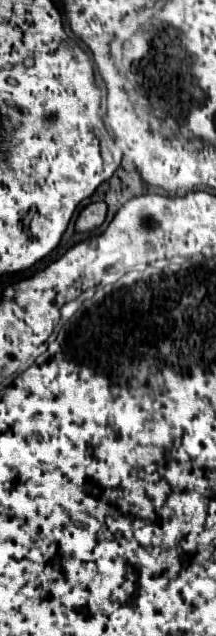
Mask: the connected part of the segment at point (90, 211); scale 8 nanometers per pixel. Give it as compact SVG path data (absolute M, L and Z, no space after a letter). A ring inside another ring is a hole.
M105 202L87 204L77 216L75 230L77 232L89 232L93 228L99 228L105 222L105 214L107 214L107 204Z

